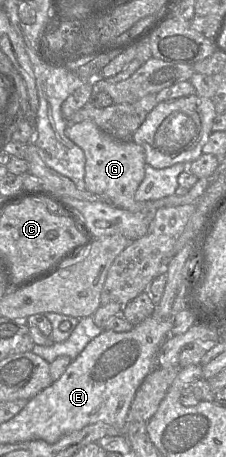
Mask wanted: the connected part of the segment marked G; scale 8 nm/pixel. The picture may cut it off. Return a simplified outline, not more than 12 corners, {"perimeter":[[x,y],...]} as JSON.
{"perimeter":[[92,121],[68,125],[85,154],[86,190],[130,212],[195,204],[210,183],[184,196],[139,202],[143,147],[113,138]]}

